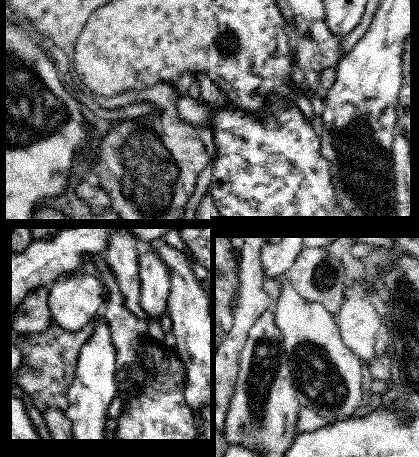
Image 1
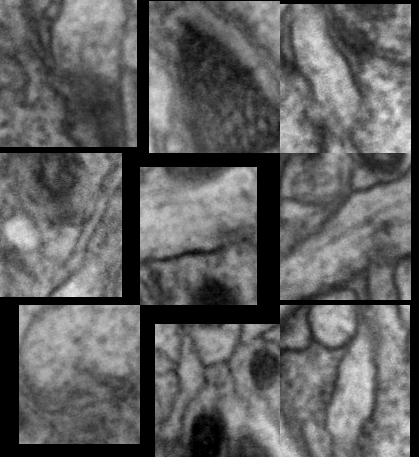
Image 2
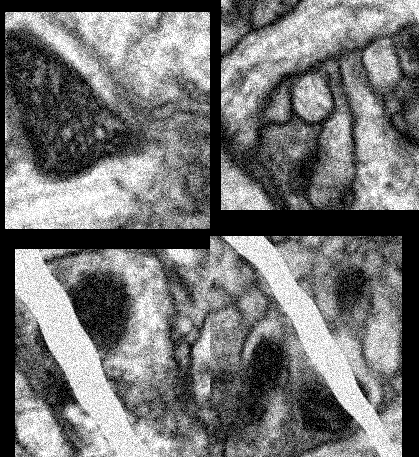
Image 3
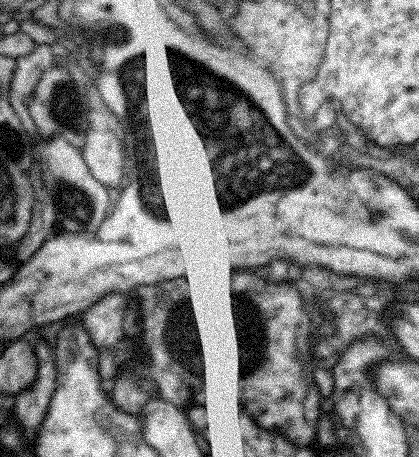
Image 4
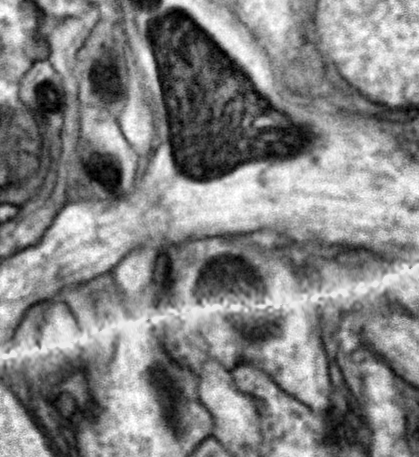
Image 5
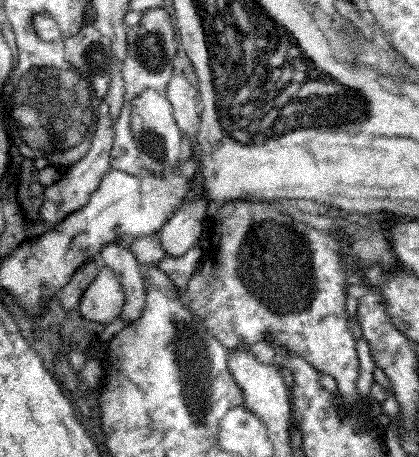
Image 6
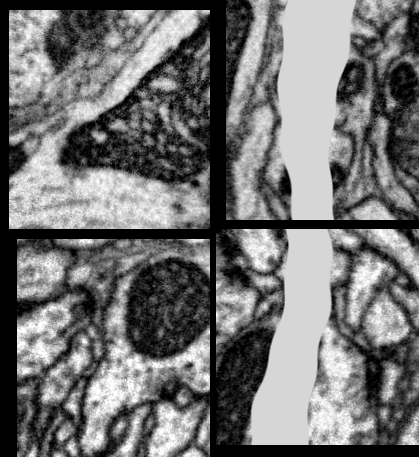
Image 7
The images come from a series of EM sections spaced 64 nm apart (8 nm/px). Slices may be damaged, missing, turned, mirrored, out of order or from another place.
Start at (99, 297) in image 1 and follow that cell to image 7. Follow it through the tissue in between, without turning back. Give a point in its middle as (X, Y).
(386, 326)

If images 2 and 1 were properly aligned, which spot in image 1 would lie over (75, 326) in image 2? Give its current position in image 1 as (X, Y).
(132, 25)

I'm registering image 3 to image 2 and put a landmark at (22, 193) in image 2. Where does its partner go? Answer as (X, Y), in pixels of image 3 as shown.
(169, 204)

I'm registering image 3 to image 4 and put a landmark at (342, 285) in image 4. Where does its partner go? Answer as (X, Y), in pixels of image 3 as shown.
(200, 260)

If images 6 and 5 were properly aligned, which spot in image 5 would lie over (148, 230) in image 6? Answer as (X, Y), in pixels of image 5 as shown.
(104, 264)

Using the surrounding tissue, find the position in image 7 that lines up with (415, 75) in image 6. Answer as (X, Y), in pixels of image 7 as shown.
(33, 114)

